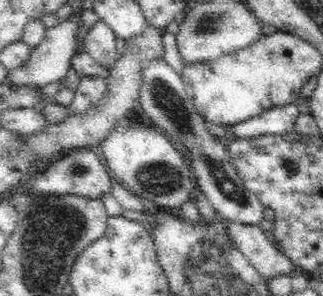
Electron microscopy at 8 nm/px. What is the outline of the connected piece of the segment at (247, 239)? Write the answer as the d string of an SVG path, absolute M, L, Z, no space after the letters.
M229 220L228 237L232 239L233 246L238 247L250 264L267 280L274 276L296 275L301 272L259 226Z

